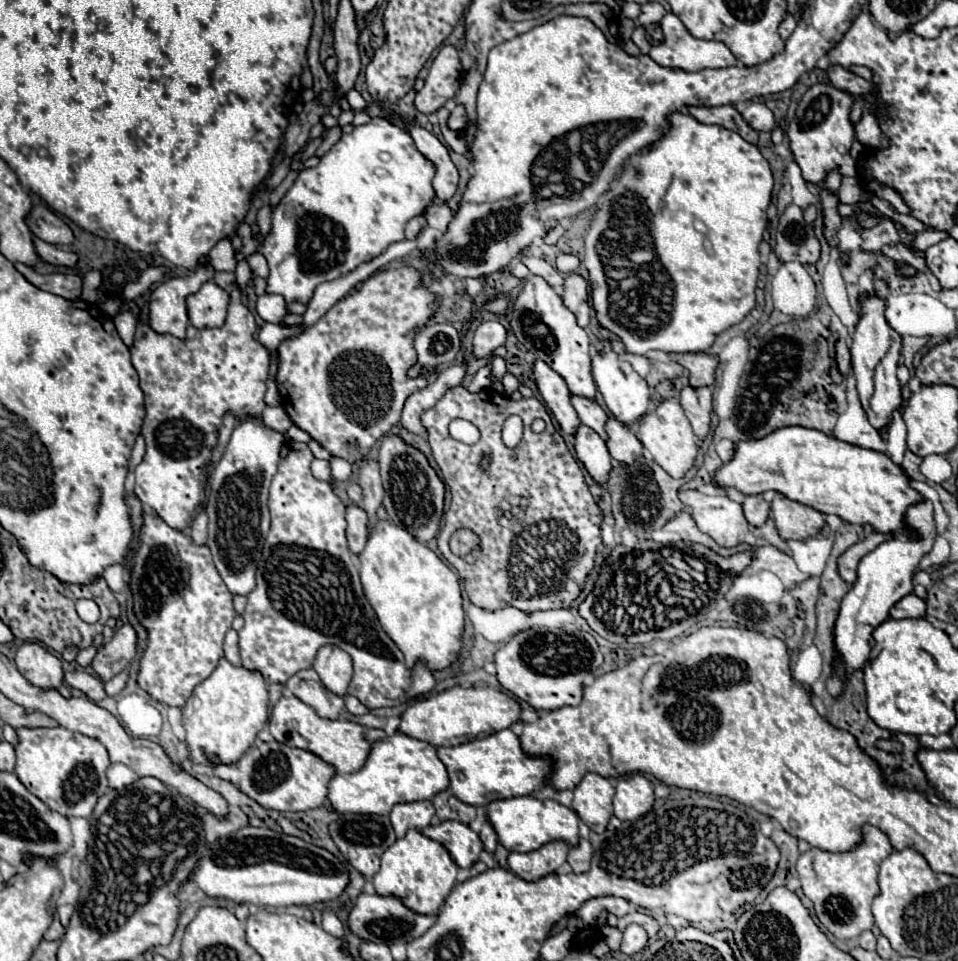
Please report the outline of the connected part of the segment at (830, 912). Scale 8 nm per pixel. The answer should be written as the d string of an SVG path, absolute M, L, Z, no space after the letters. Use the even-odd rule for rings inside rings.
M863 826L863 840L847 852L825 852L811 848L803 852L797 860L797 872L807 898L813 900L817 918L821 924L837 938L849 940L857 938L863 930L875 924L871 914L871 900L877 894L877 874L879 864L893 852L889 838L875 826Z

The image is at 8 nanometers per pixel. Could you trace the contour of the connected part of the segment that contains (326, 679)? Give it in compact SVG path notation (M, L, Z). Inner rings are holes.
M325 644L319 648L313 668L317 670L321 682L335 694L345 696L349 682L353 678L351 656L335 644Z

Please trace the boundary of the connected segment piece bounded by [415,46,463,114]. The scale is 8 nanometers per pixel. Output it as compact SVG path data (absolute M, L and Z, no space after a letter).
M443 46L435 56L431 70L425 78L423 90L415 96L415 106L423 114L431 114L453 98L461 86L461 62L453 46Z

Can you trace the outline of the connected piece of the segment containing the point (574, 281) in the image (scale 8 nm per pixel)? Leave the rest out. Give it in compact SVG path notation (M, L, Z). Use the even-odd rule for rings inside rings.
M569 274L565 278L565 294L563 294L563 302L565 306L577 316L579 326L587 326L589 324L589 292L587 292L589 282L579 276L579 274Z

